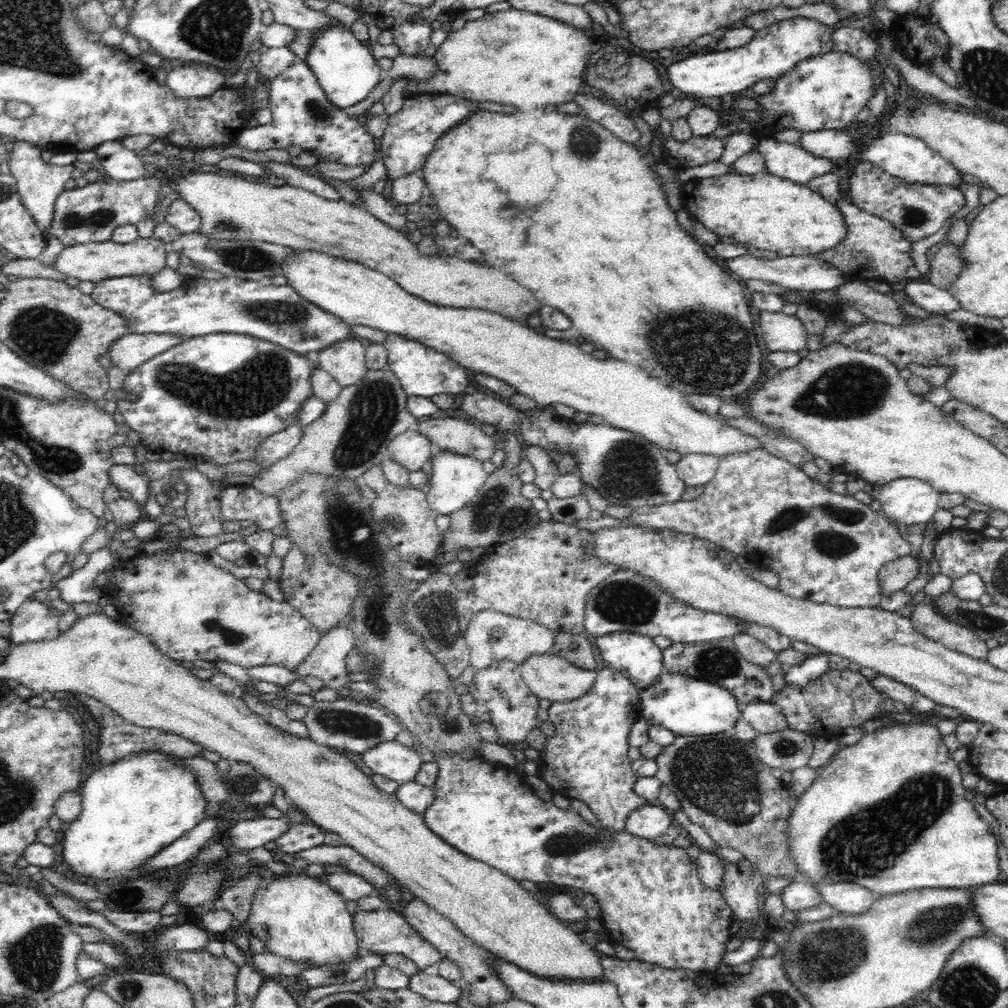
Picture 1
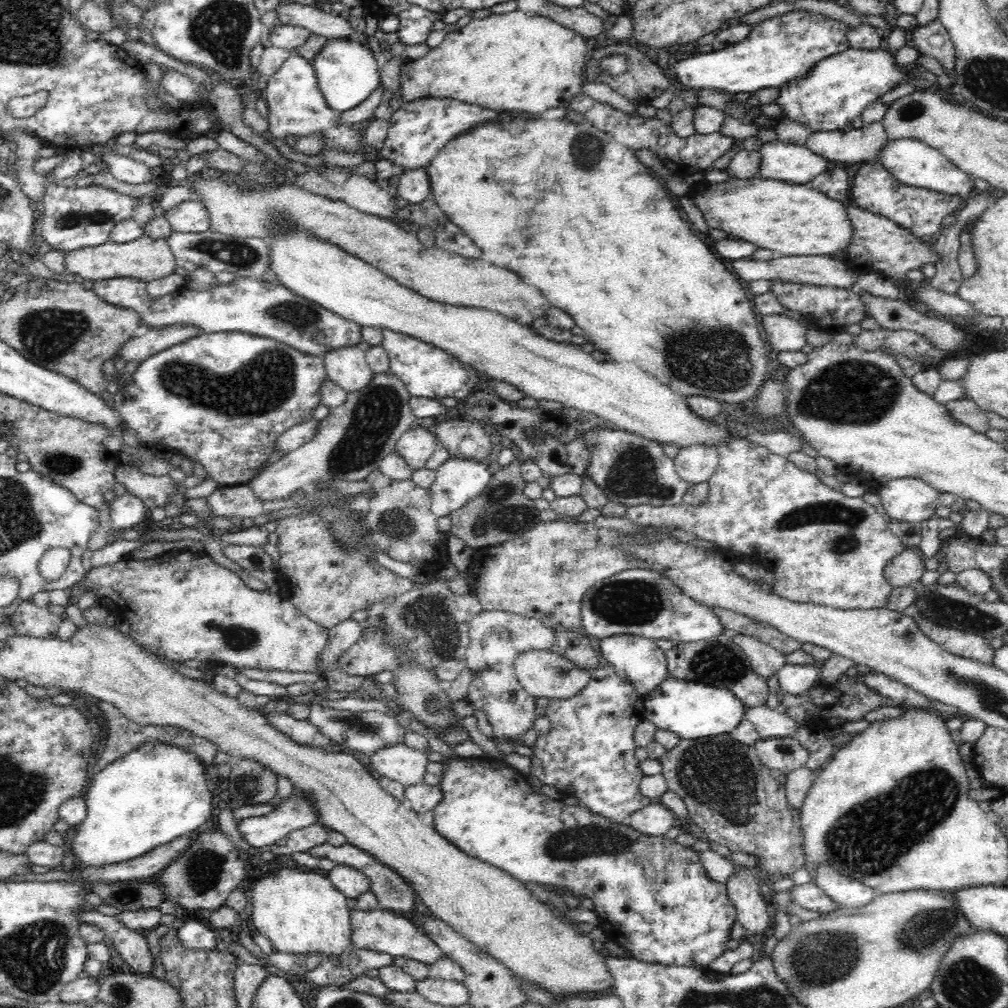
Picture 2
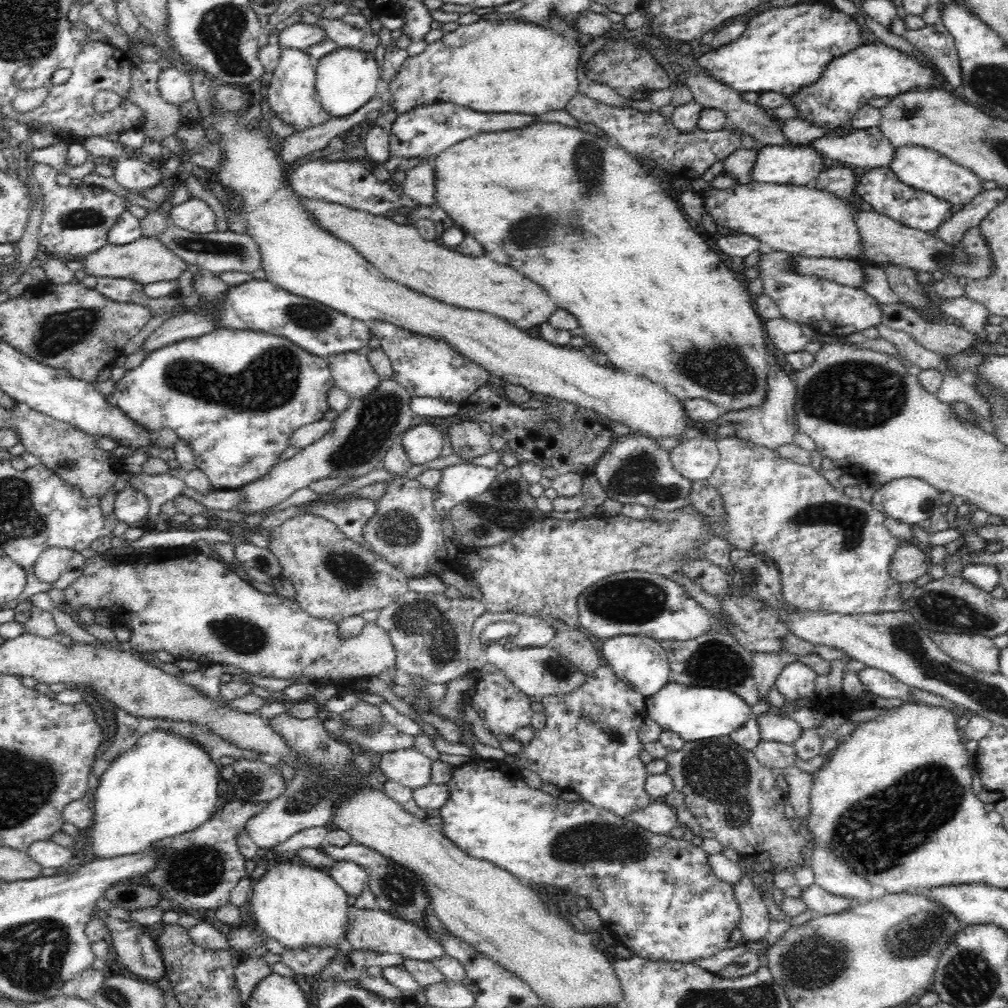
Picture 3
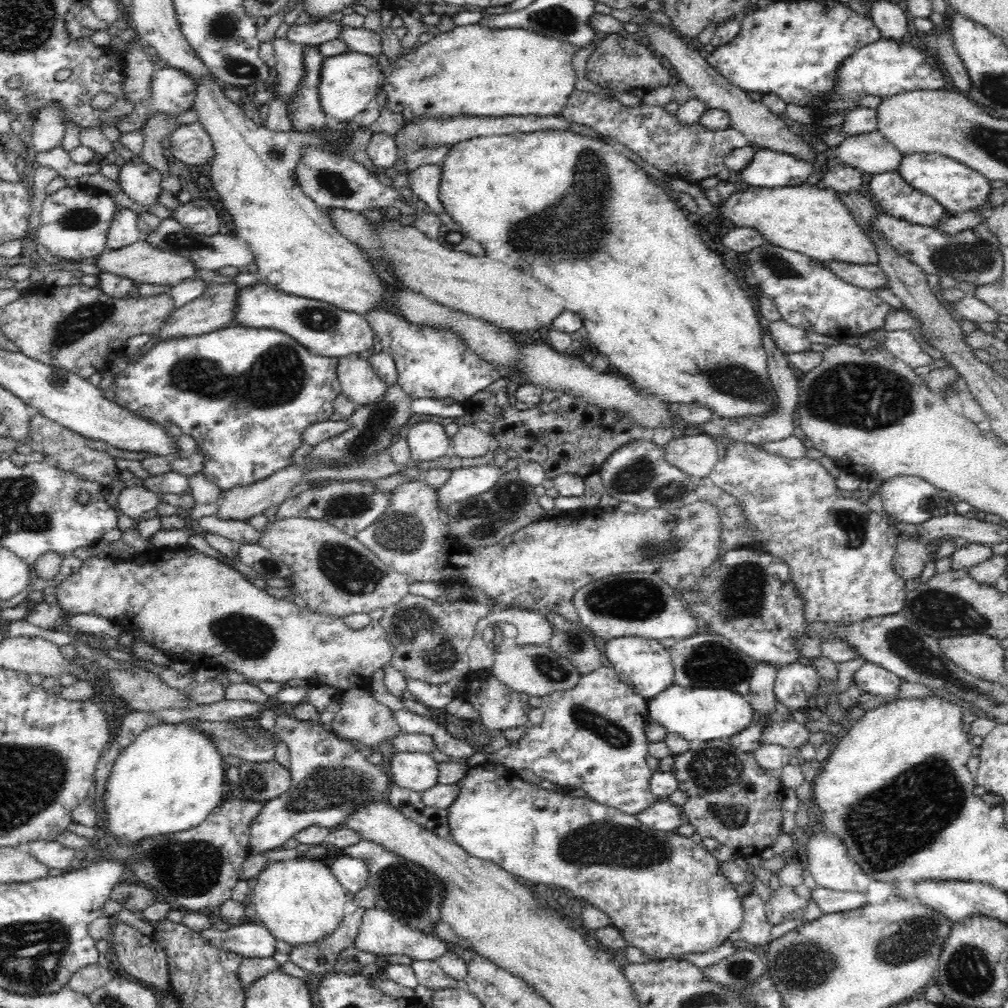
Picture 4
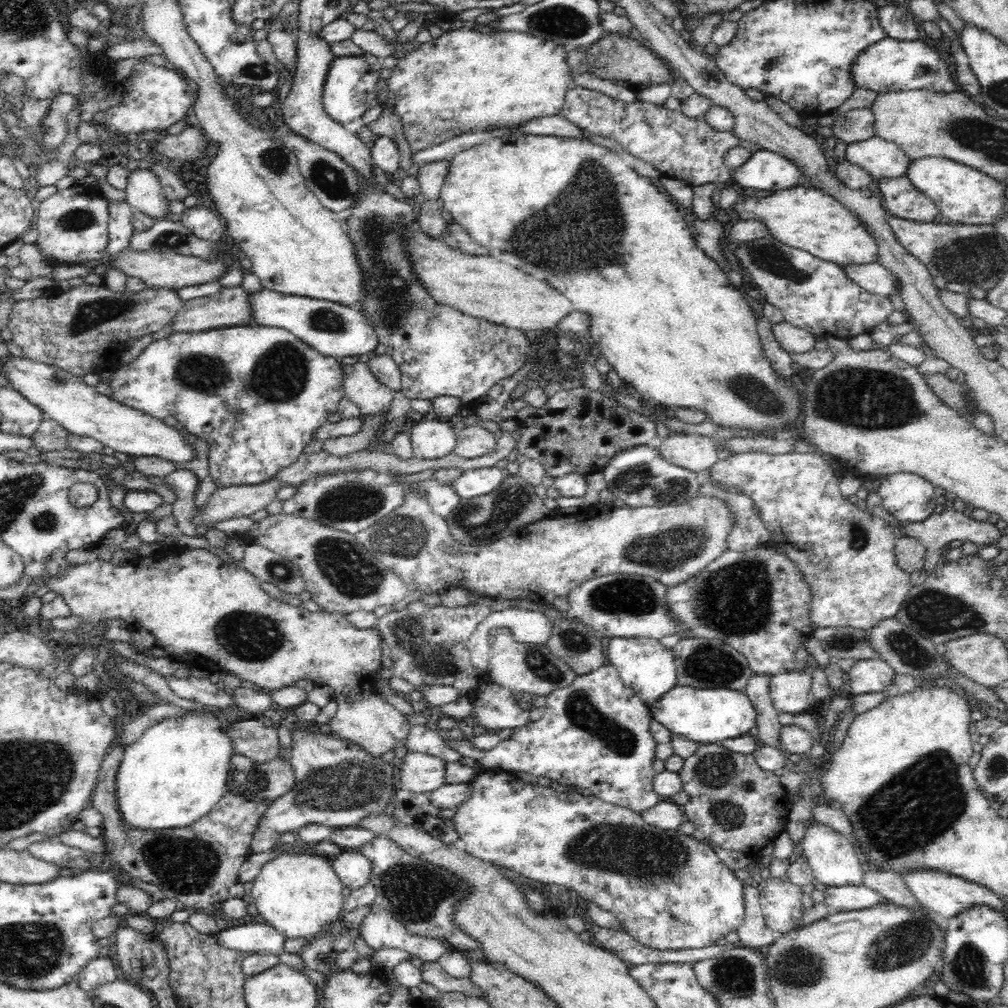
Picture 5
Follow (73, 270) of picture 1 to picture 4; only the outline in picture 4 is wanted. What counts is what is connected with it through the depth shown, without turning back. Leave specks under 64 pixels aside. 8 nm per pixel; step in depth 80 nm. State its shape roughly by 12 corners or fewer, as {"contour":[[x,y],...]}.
{"contour":[[143,238],[91,262],[142,284],[196,276],[196,262]]}

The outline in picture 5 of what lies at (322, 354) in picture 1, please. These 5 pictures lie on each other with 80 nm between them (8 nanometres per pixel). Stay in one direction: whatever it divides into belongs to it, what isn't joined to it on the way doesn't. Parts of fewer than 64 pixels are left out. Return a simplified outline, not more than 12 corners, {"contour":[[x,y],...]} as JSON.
{"contour":[[366,358],[343,365],[343,391],[364,415],[383,415],[393,391]]}

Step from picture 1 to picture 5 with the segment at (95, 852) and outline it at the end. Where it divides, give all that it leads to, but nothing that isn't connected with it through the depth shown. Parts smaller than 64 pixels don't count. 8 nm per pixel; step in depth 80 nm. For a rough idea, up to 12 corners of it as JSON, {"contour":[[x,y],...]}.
{"contour":[[167,718],[116,773],[131,828],[182,828],[226,793],[220,720]]}

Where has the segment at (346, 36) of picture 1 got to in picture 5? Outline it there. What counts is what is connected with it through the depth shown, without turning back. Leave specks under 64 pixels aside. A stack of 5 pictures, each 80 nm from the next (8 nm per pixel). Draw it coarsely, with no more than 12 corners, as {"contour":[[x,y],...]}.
{"contour":[[336,57],[324,110],[337,123],[362,117],[376,99],[383,58]]}

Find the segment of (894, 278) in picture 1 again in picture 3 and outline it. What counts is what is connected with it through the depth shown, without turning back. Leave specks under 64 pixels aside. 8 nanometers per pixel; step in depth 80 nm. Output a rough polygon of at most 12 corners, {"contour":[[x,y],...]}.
{"contour":[[853,212],[868,264],[984,279],[979,226],[950,247],[932,232]]}

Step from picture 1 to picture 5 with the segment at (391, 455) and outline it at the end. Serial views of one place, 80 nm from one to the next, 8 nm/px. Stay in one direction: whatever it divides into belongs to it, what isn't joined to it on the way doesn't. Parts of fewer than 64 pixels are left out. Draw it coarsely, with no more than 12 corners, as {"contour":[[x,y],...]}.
{"contour":[[447,419],[411,428],[415,458],[452,453],[457,434]]}

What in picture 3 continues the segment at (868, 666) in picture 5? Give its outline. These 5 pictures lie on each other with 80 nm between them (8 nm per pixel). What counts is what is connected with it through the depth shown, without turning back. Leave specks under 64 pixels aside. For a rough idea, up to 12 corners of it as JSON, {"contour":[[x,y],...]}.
{"contour":[[876,668],[858,672],[864,690],[912,703],[910,688]]}

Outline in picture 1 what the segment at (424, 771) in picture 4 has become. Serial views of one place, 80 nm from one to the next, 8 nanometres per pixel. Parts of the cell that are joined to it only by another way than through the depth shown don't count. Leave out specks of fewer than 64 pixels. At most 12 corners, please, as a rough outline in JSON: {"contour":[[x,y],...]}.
{"contour":[[382,742],[361,754],[364,766],[399,785],[415,780],[416,748]]}

